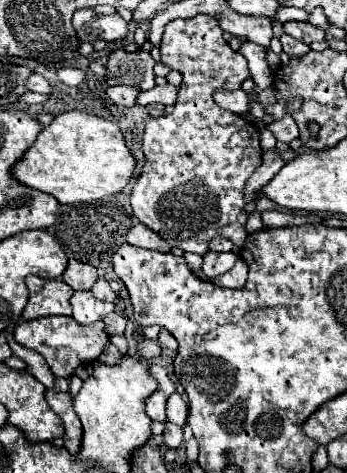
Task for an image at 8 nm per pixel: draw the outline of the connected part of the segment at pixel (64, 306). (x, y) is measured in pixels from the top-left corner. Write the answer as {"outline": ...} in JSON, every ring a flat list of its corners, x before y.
{"outline":[[35,275,27,277,29,301,23,309,27,321,49,317,49,315,71,315,71,295,73,289,61,279,39,279]]}

